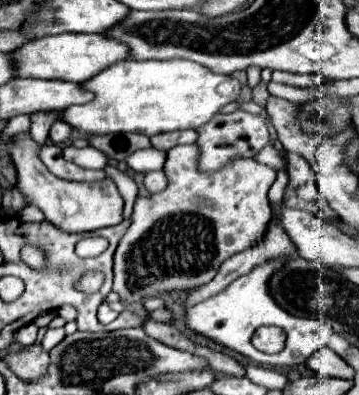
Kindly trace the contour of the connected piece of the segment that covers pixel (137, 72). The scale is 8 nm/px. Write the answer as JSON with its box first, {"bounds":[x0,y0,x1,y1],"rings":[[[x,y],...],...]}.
{"bounds":[63,60,241,136],"rings":[[[123,60],[95,78],[83,82],[95,98],[83,106],[69,106],[63,120],[87,136],[103,136],[115,132],[137,132],[155,136],[185,128],[149,128],[149,126],[203,126],[219,112],[221,106],[235,102],[241,92],[239,80],[215,74],[189,60]]]}

